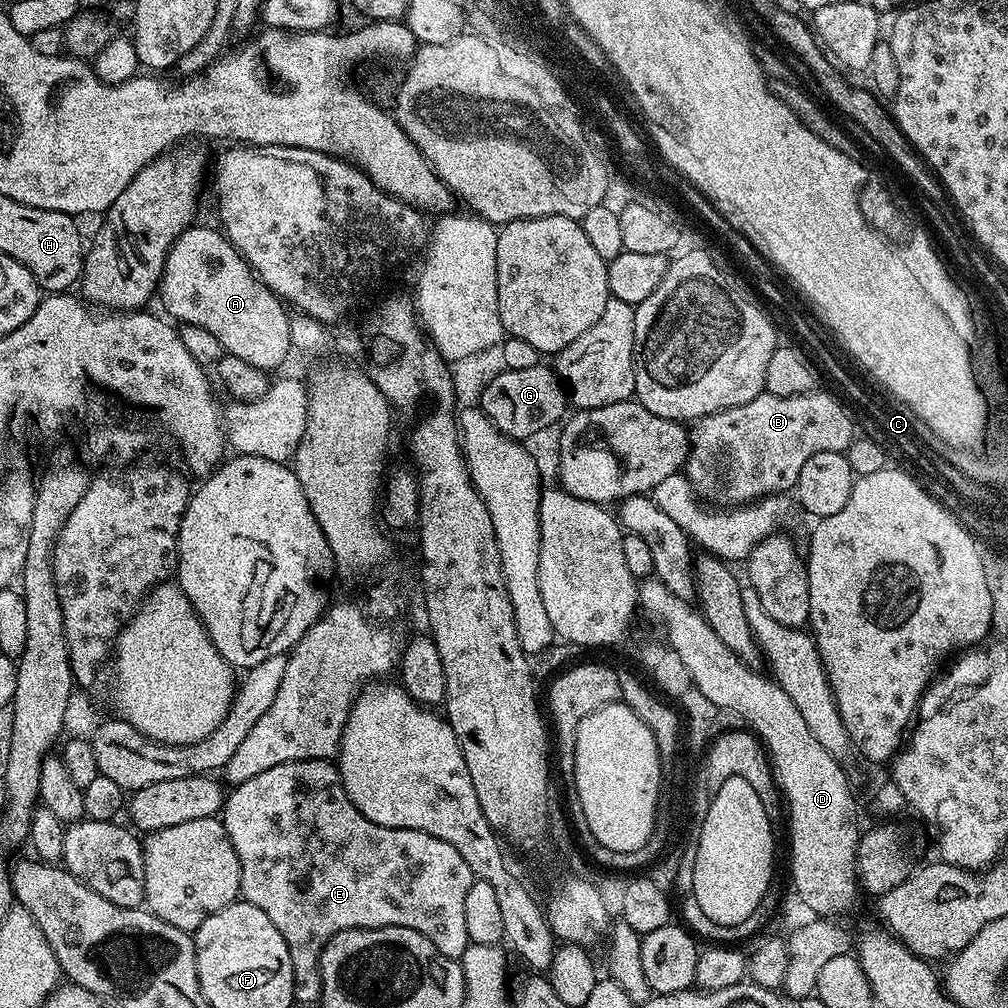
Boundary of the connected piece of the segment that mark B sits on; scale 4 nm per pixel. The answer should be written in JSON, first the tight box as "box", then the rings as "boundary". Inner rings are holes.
{"box":[686,390,854,506],"boundary":[[[823,390],[801,396],[775,396],[764,392],[742,406],[704,416],[691,425],[686,479],[697,493],[713,492],[720,496],[724,492],[723,503],[728,506],[743,506],[763,496],[791,493],[808,458],[823,451],[847,453],[854,439],[848,422],[852,415]]]}

